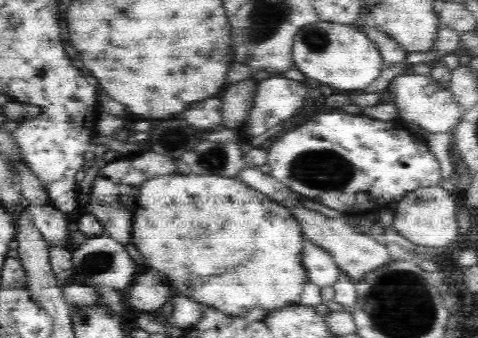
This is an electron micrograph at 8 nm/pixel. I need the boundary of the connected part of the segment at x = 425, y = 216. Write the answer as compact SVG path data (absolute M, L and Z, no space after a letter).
M419 187L419 190L405 195L396 202L393 226L407 240L415 245L434 251L442 251L450 243L457 240L459 227L457 212L460 201L445 189L435 187Z

